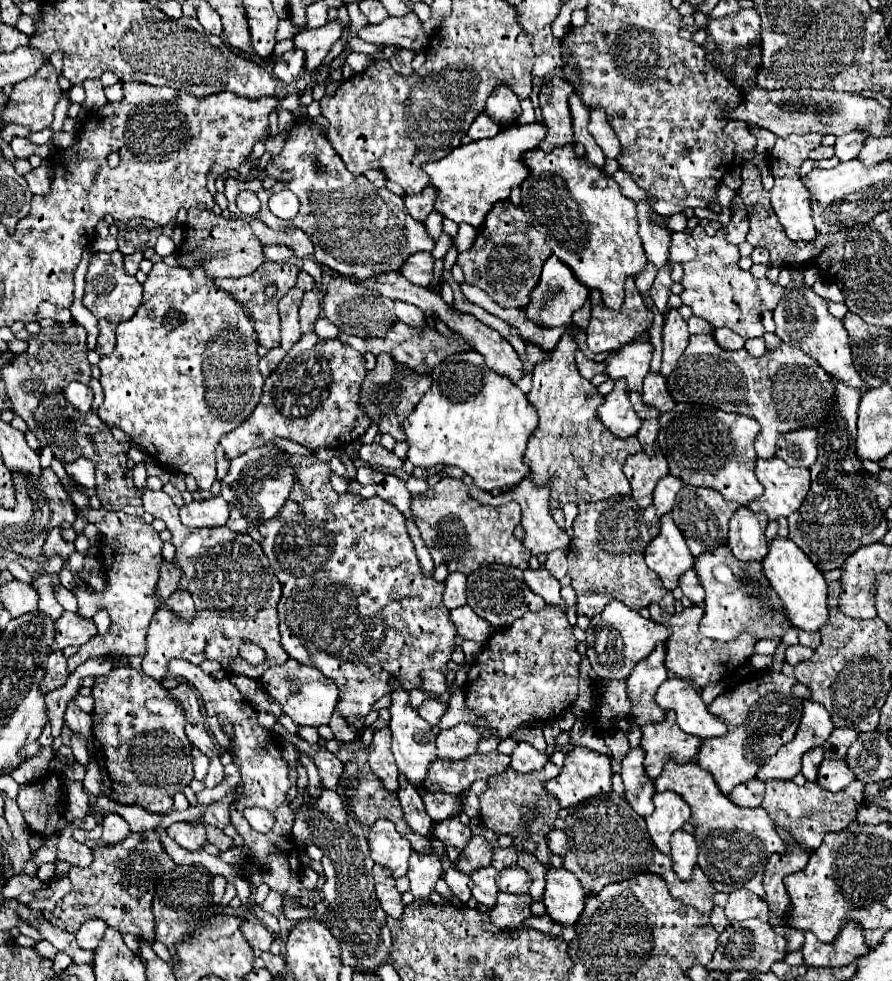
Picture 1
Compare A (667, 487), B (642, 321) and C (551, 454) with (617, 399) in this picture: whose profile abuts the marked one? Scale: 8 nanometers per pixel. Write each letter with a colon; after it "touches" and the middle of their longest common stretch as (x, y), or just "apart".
A: apart
B: apart
C: touches (606, 427)

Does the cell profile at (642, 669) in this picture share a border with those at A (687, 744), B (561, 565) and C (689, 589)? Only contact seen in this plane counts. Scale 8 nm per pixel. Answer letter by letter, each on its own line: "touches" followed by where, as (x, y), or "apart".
A: touches (655, 723)
B: apart
C: apart

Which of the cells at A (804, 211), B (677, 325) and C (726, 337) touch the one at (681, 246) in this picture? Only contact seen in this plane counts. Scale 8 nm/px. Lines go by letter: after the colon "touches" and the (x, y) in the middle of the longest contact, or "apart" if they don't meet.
A: apart
B: apart
C: apart

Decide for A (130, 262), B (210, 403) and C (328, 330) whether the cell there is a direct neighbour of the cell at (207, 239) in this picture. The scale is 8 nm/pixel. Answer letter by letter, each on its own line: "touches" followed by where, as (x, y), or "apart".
A: apart
B: touches (202, 270)
C: apart

